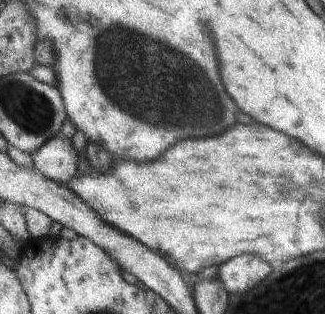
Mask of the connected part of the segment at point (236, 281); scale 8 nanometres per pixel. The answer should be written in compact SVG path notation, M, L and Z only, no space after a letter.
M244 255L220 267L220 279L229 295L242 295L272 275L274 267L259 256Z

